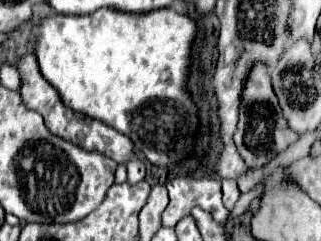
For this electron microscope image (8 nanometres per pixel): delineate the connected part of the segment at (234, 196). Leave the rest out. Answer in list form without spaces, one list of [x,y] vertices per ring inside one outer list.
[[[222,180],[222,202],[224,202],[224,206],[228,210],[232,210],[238,198],[240,198],[240,190],[236,186],[236,180]]]

